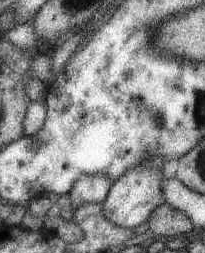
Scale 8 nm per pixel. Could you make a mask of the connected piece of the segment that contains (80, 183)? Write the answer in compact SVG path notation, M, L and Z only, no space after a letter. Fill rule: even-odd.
M80 176L68 192L71 208L75 210L84 204L102 204L112 183L104 176Z

